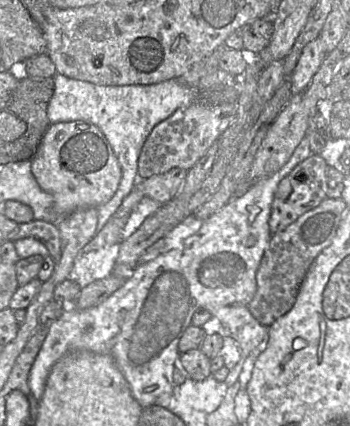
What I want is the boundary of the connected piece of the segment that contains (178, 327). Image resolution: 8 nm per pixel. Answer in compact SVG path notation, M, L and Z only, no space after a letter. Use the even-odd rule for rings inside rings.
M304 137L280 170L270 177L251 183L242 194L204 220L200 229L186 238L178 248L161 254L152 261L138 264L125 283L103 302L87 309L67 307L63 314L48 326L48 333L30 369L28 386L35 400L39 402L41 399L50 370L60 358L70 352L87 351L110 355L114 359L129 384L132 396L143 408L151 405L166 408L175 386L173 372L180 357L178 344L185 330L191 326L194 313L199 309L205 309L212 317L219 319L222 325L219 334L223 338L233 338L241 349L240 358L246 360L248 355L268 338L268 327L260 324L251 315L247 305L256 292L256 272L272 238L269 218L274 195L280 181L297 164L313 154L310 139Z

